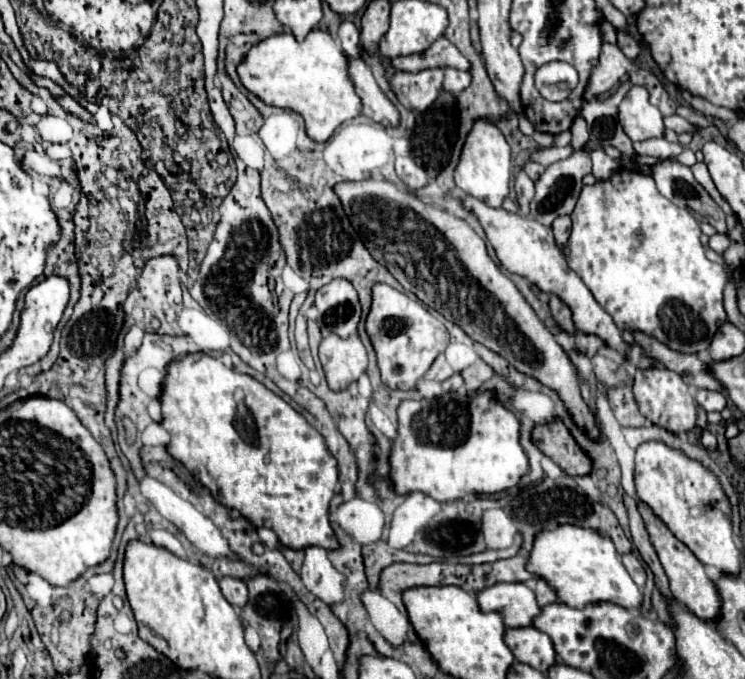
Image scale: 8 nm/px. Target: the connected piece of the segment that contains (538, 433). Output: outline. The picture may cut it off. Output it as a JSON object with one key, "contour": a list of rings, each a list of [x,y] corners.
{"contour":[[[555,419],[553,423],[537,425],[533,431],[533,441],[569,477],[583,477],[583,475],[591,473],[591,469],[593,469],[591,457],[573,439],[573,435],[563,425],[563,421]]]}

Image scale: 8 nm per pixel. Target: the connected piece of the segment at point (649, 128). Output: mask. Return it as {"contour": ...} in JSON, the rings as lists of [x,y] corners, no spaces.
{"contour":[[[633,85],[619,105],[619,121],[631,141],[645,141],[651,137],[665,137],[663,115],[659,107],[649,101],[645,87]]]}

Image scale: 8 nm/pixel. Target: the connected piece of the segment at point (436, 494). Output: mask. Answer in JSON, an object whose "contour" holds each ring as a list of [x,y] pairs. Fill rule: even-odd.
{"contour":[[[481,391],[475,397],[467,395],[467,393],[447,393],[447,395],[443,395],[437,401],[421,399],[421,401],[403,401],[399,405],[399,435],[393,441],[393,453],[391,453],[391,479],[393,479],[395,491],[399,495],[421,491],[421,493],[425,493],[425,495],[429,495],[429,497],[433,497],[433,499],[437,499],[441,503],[461,499],[461,497],[465,497],[469,493],[475,493],[475,495],[495,495],[495,493],[501,493],[505,489],[515,487],[527,473],[529,473],[529,459],[525,455],[525,449],[521,447],[521,421],[509,407],[505,407],[497,399],[495,391]]]}

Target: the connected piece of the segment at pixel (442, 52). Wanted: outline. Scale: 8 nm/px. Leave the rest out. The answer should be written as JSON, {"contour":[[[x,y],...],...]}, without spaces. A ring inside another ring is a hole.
{"contour":[[[445,37],[437,39],[429,49],[425,49],[421,53],[413,53],[413,55],[407,55],[407,57],[393,59],[393,65],[397,69],[409,71],[409,73],[417,73],[417,71],[429,69],[433,65],[445,65],[445,67],[455,67],[455,69],[463,69],[463,71],[471,69],[471,63]]]}

